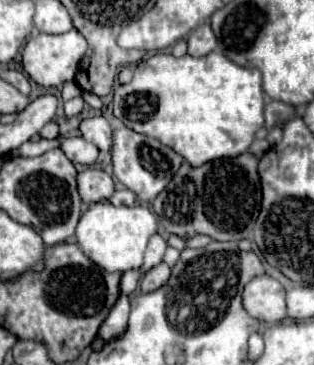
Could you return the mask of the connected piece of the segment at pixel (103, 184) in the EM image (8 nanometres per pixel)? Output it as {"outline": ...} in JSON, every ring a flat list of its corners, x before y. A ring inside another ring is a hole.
{"outline":[[85,169,77,175,79,195,85,203,97,203,113,195,113,179,101,169]]}

